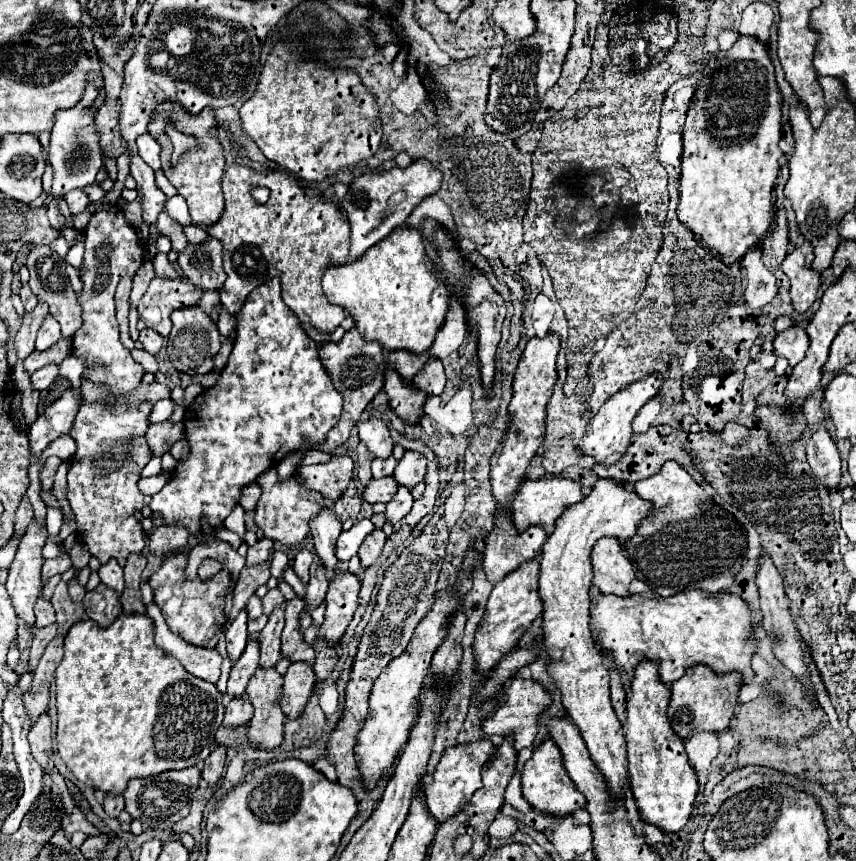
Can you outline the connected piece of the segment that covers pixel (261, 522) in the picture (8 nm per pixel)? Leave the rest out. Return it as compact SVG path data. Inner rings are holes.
M274 468L264 472L256 482L262 488L262 496L254 512L254 522L258 524L258 528L264 532L266 538L276 540L288 548L302 544L304 538L310 534L310 520L326 506L324 498L314 490L302 488L294 478L278 480Z

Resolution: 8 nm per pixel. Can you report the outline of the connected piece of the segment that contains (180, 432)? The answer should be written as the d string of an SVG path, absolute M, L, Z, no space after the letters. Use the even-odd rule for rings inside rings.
M170 422L150 424L144 438L146 438L148 446L150 446L152 456L162 456L164 452L170 450L170 446L176 440L184 438L184 424L170 424Z

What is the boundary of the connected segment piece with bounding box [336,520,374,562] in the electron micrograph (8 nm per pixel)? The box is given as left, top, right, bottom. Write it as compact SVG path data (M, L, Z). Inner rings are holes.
M360 520L356 522L350 530L342 532L338 542L336 542L336 556L342 562L348 562L352 556L358 554L358 548L362 544L362 540L374 530L374 524L370 520Z

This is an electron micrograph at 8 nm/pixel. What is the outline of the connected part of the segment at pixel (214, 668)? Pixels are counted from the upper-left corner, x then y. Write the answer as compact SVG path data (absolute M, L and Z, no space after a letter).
M150 604L146 608L148 616L152 616L156 632L154 632L154 640L156 646L162 648L164 652L168 652L170 656L176 656L176 660L180 660L180 664L184 666L186 672L190 672L196 678L202 678L206 682L216 684L220 678L220 664L222 664L222 656L212 650L212 648L198 648L192 646L188 642L184 642L182 638L178 638L176 634L172 634L164 622L164 618L160 616L160 610L156 604Z

